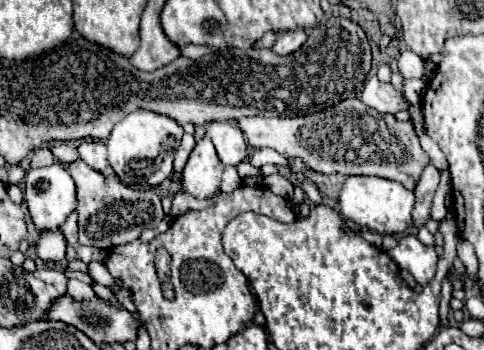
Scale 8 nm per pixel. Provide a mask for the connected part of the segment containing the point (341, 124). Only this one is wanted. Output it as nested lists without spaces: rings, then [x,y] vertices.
[[[358,98],[342,100],[332,108],[296,118],[242,118],[236,120],[254,148],[272,148],[282,156],[300,156],[304,164],[322,174],[368,174],[402,182],[414,190],[428,154],[420,148],[412,122],[398,122],[392,114],[378,114]]]

